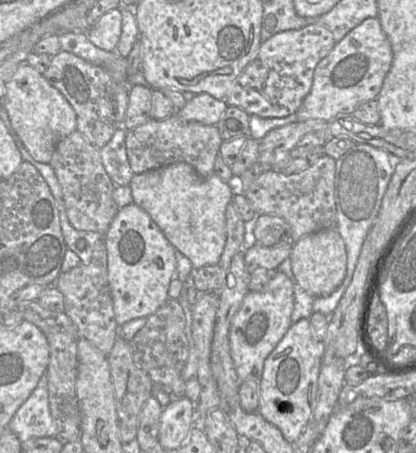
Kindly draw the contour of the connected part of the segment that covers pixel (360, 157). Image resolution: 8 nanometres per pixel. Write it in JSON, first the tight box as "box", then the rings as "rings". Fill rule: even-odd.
{"box":[313,144,394,316],"rings":[[[355,144],[335,160],[334,199],[336,230],[341,235],[347,253],[346,275],[341,285],[330,295],[314,297],[313,312],[330,316],[349,286],[363,242],[376,220],[384,194],[394,172],[386,151],[368,144]]]}

